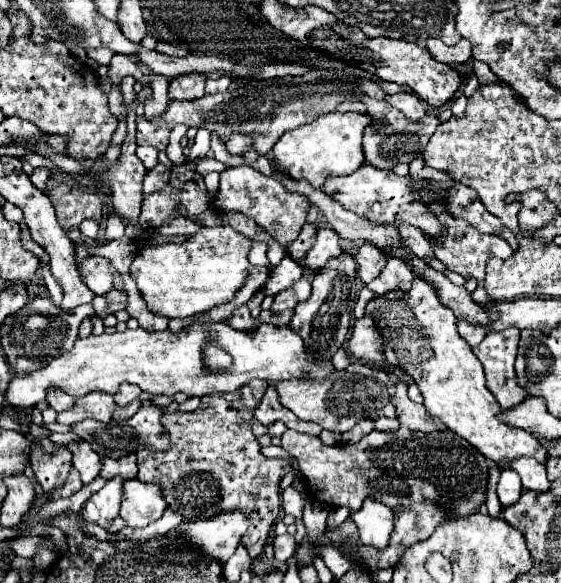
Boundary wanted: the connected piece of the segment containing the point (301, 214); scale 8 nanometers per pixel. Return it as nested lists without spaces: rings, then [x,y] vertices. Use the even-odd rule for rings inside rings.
[[[241,165],[241,167],[225,169],[221,173],[221,185],[215,197],[215,207],[219,211],[239,211],[251,217],[257,225],[261,225],[267,233],[271,233],[273,239],[277,239],[283,247],[287,247],[297,239],[303,223],[307,221],[309,199],[299,193],[287,191],[283,183],[279,183],[279,179],[267,177],[255,171],[253,167]]]

